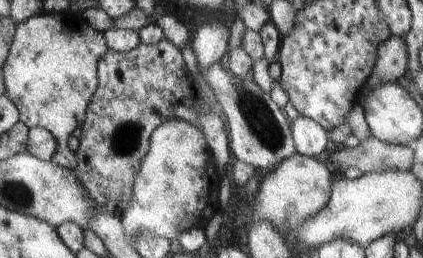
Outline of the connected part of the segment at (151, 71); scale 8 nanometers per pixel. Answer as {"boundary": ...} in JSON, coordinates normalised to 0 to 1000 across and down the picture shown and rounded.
{"boundary":[[[388,151],[371,174],[336,167],[317,194],[281,205],[258,194],[236,229],[232,252],[236,329],[217,376],[201,469],[191,484],[194,516],[187,570],[180,585],[182,667],[208,740],[208,756],[241,814],[253,814],[267,837],[291,841],[312,791],[324,682],[331,678],[340,609],[357,578],[362,512],[392,469],[411,453],[416,403],[487,399],[487,353],[461,318],[452,291],[444,236],[428,194],[404,159]]]}

